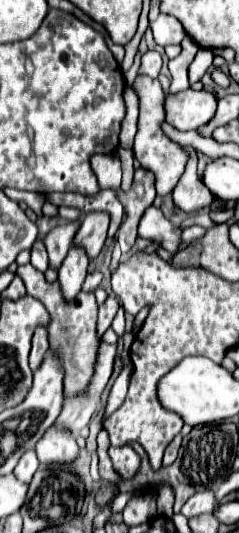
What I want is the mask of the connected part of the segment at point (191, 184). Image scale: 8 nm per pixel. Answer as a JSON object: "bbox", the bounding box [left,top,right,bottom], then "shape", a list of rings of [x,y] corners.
{"bbox":[173,148,215,212],"shape":[[[191,148],[185,174],[181,176],[179,184],[173,190],[173,204],[175,204],[175,208],[179,208],[183,212],[197,212],[201,208],[209,208],[215,200],[197,176],[197,156],[195,154],[197,152]]]}

